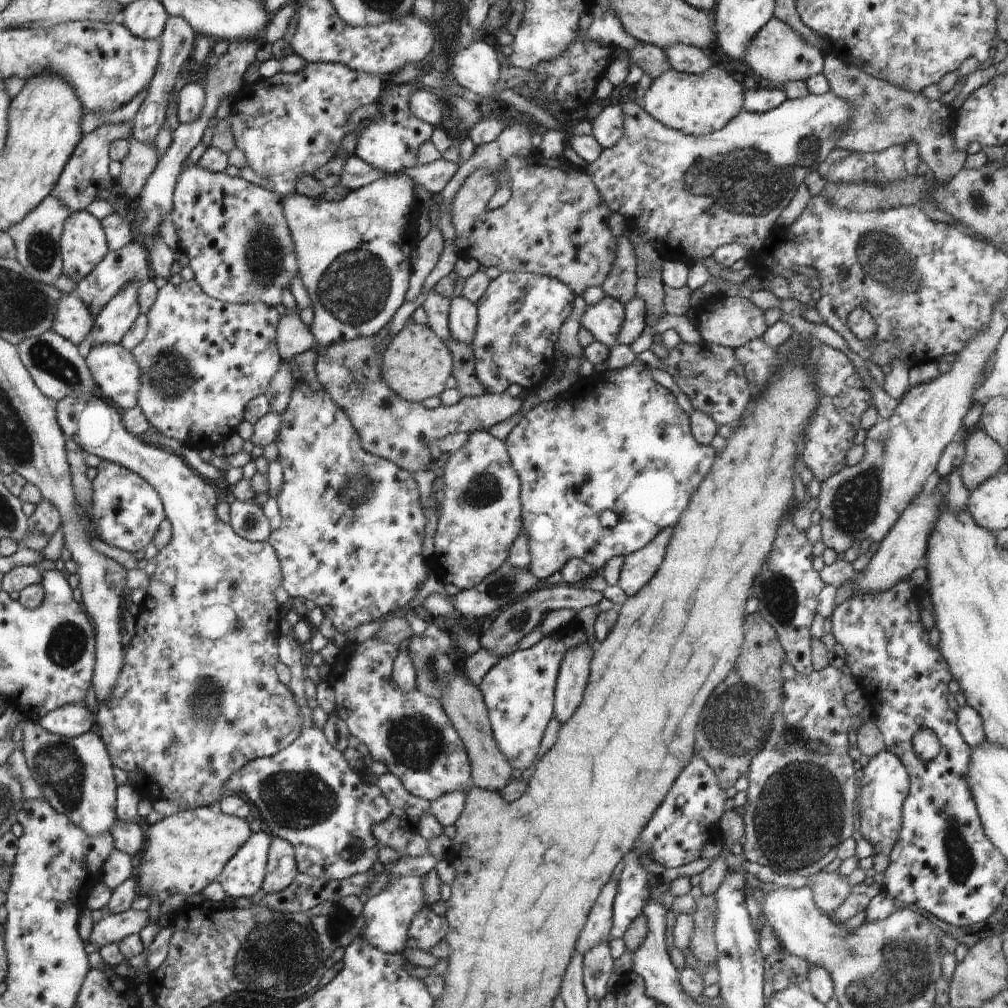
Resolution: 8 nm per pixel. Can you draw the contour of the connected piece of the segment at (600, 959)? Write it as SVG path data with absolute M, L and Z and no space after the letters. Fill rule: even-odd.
M609 941L595 944L583 954L583 983L587 997L598 1002L604 999L606 982L613 972Z

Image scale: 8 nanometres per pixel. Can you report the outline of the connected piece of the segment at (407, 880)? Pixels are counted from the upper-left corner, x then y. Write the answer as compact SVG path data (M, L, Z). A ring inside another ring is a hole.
M408 875L405 877L390 877L388 884L379 895L363 904L362 916L359 923L364 924L362 937L369 943L389 953L400 953L407 945L407 930L412 917L426 904L423 904L422 877Z

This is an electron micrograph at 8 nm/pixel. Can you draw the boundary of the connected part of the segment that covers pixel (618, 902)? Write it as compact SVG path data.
M634 850L624 856L624 869L619 876L618 892L613 902L611 939L623 938L626 929L633 923L633 920L643 913L644 905L652 892L648 886L648 875L652 873L642 868L640 865L641 857L651 858L649 853Z

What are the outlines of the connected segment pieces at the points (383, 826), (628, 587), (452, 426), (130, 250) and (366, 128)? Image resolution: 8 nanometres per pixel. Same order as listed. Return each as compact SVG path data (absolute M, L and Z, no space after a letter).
M392 773L380 775L377 785L390 800L393 812L384 823L378 823L374 836L382 846L390 846L400 853L415 835L419 834L420 817L430 811L429 801L410 794L400 779Z
M673 527L665 528L644 548L624 556L617 585L627 594L634 596L654 576L660 564L662 564Z
M376 336L358 337L321 349L315 365L323 390L346 413L362 448L375 457L393 461L409 473L430 470L434 459L424 440L442 439L455 432L488 431L498 422L517 414L522 406L524 398L515 391L484 392L475 397L462 397L455 405L440 405L435 409L404 400L381 376L384 343L374 347Z
M136 241L125 244L121 249L109 251L109 254L101 260L101 264L96 270L92 271L85 279L77 282L75 291L72 294L82 298L96 320L96 316L108 306L108 302L113 296L118 295L133 283L142 284L148 281L148 259L149 254L146 254L144 246L140 246L140 243Z
M418 81L398 85L391 85L391 82L383 84L380 102L376 104L380 111L380 118L377 120L364 119L359 124L354 153L356 156L375 169L393 175L417 165L416 152L420 144L430 140L434 128L430 126L430 123L414 116L411 111L411 96L416 90L418 90Z

